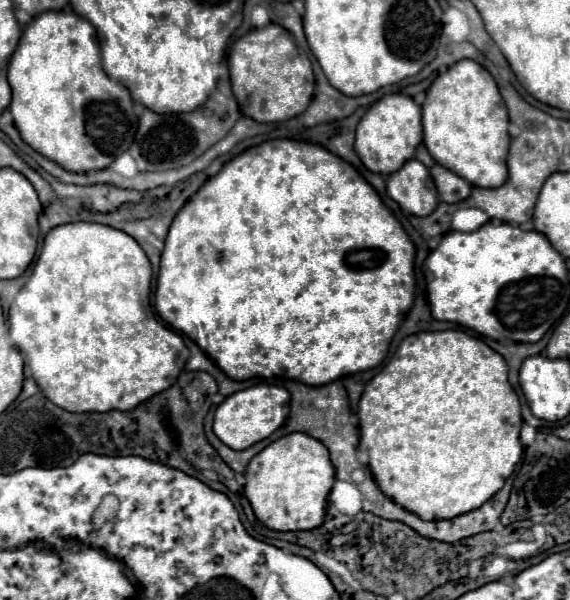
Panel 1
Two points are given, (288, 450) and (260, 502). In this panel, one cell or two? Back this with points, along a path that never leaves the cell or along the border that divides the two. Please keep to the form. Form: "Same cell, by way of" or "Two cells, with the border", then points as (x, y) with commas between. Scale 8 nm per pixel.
Same cell, by way of (273, 477)

